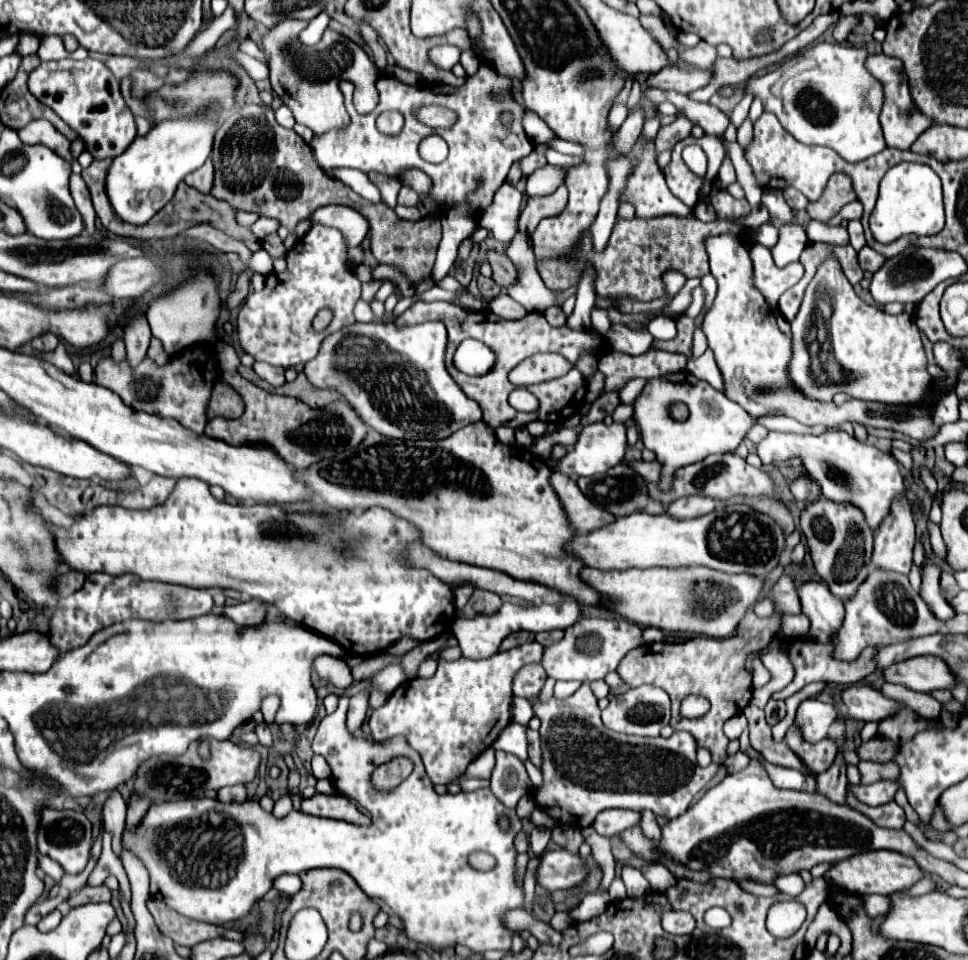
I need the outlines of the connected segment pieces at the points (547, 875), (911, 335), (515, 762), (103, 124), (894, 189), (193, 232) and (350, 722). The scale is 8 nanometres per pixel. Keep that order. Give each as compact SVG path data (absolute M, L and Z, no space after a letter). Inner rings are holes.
M556 848L540 856L536 880L544 890L560 890L580 884L588 876L588 872L590 866L580 854Z
M826 260L820 264L816 276L806 288L802 308L790 326L792 326L792 346L794 346L794 362L790 364L790 376L794 384L798 384L802 392L806 392L806 396L832 400L836 392L844 392L860 400L912 404L922 400L922 396L930 388L932 376L926 372L926 356L920 342L920 330L914 324L914 318L908 314L890 316L876 306L864 304L856 296L852 284L846 280L838 260ZM818 306L830 308L830 316L826 318L818 310Z
M496 752L496 766L492 770L490 782L490 790L494 792L494 796L510 808L514 808L516 802L532 786L524 764L516 756L510 756L506 752Z
M86 58L82 62L76 60L56 60L56 62L42 62L28 78L28 88L30 92L46 106L50 106L72 130L76 130L82 140L86 142L86 150L94 156L94 158L106 158L106 156L120 156L136 138L136 124L134 124L134 114L130 112L130 108L126 106L126 100L120 92L120 82L112 76L112 72L108 70L108 66L102 60L94 60L94 58Z
M900 162L892 166L880 184L880 194L876 208L870 216L870 230L876 240L890 244L906 234L932 236L944 228L944 208L942 208L942 186L940 178L926 164Z
M208 224L192 226L192 228L184 230L184 232L180 232L178 236L182 236L182 238L192 238L192 240L200 240L200 242L208 242L210 246L214 246L214 248L220 250L220 252L236 252L236 254L240 256L242 264L250 270L248 262L250 262L252 252L250 252L242 242L238 242L238 240L234 240L234 238L226 238L226 234L218 232L216 228L212 228L212 226L208 226Z
M358 692L356 696L350 698L350 708L348 708L348 718L346 718L346 726L348 726L350 734L360 730L364 718L366 718L366 710L368 710L368 694L366 692Z

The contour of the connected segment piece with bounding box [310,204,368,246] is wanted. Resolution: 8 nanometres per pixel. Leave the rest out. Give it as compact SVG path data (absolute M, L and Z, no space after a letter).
M322 206L310 216L310 220L312 224L326 224L338 228L344 234L348 246L360 246L368 232L368 220L348 206Z

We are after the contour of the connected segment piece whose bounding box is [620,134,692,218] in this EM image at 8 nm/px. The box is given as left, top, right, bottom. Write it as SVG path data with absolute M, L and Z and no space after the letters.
M640 134L636 144L630 148L630 152L626 156L636 158L636 166L626 178L626 188L620 192L620 204L630 202L634 206L638 218L658 218L658 216L688 218L692 214L692 210L686 204L682 204L682 200L678 200L670 192L670 188L668 188L668 184L664 180L664 174L656 164L656 144L654 144L654 140L648 140L648 138L644 138Z

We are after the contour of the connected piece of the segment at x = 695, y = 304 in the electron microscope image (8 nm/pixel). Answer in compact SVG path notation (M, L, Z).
M698 286L698 288L692 290L692 302L690 302L686 314L688 314L690 318L694 318L694 316L702 310L702 304L704 304L704 290Z

